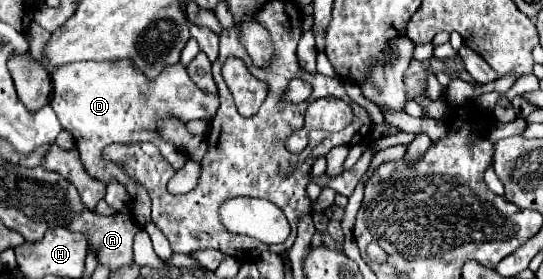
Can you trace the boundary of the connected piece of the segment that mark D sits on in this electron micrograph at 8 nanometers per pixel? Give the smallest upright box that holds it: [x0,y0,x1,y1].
[49,61,219,261]

